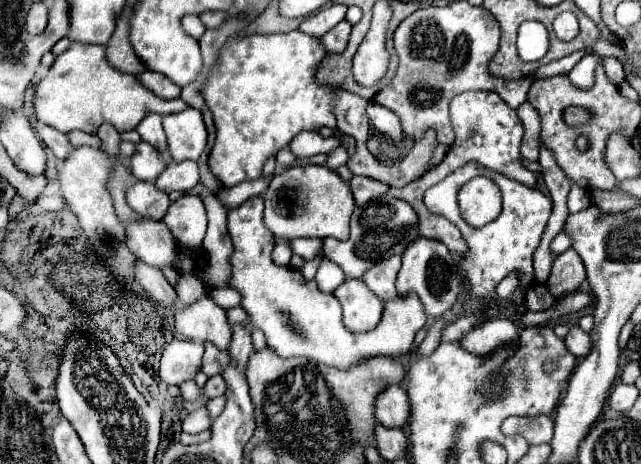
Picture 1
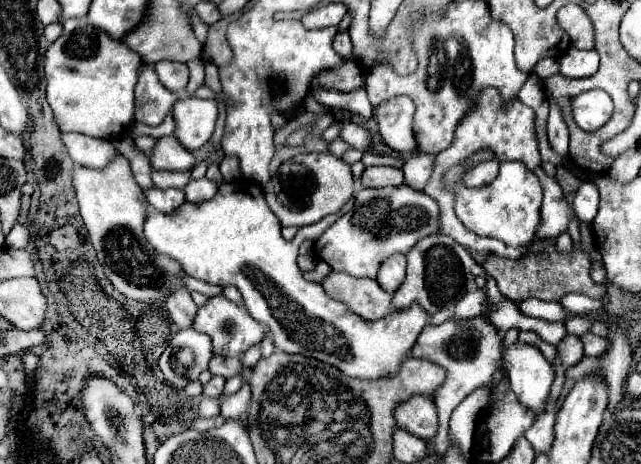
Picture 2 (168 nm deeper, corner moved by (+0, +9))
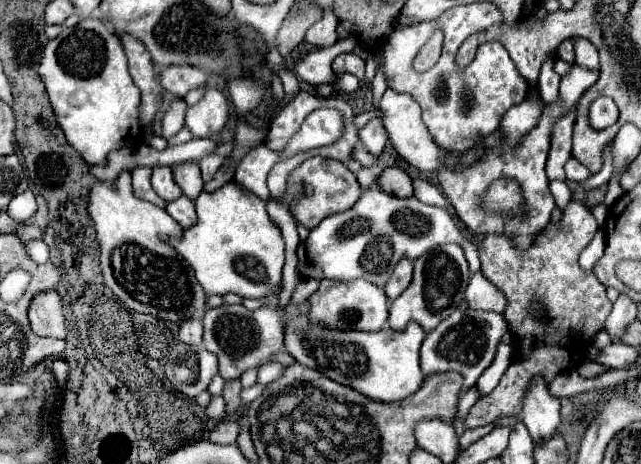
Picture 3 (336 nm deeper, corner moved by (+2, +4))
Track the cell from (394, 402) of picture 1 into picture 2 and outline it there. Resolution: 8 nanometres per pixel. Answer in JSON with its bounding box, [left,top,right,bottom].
[395,394,437,440]

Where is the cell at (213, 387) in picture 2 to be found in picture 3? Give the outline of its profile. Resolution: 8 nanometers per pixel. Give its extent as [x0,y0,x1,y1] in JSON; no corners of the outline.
[207,397,227,421]

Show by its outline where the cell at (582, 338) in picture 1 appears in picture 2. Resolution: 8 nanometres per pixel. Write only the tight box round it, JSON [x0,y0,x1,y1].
[579,332,607,356]

